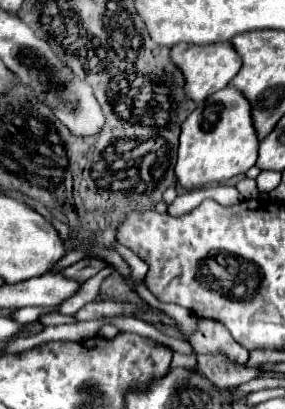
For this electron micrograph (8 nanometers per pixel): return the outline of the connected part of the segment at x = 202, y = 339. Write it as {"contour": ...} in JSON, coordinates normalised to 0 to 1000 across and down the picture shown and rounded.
{"contour":[[[702,782],[695,812],[674,817],[660,831],[667,831],[688,866],[758,866],[758,861],[772,861],[807,885],[828,885],[828,890],[863,890],[863,880],[877,875],[870,856],[849,851],[807,822],[807,812],[786,797],[772,797],[765,787]]]}

